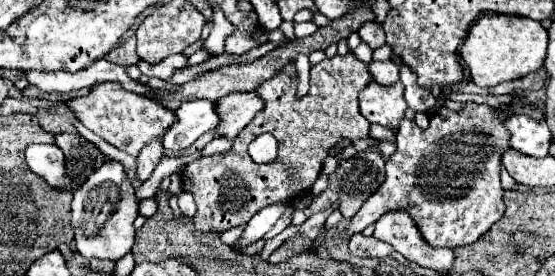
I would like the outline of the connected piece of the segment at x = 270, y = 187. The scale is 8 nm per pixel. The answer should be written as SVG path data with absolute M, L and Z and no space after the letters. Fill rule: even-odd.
M347 53L345 57L335 55L333 59L325 59L317 65L313 65L311 67L311 89L301 99L295 97L297 77L277 73L277 77L263 81L263 85L259 85L259 89L257 89L257 95L261 95L261 99L265 101L265 109L261 113L257 113L253 117L253 121L237 135L231 151L227 151L223 155L201 157L199 161L185 165L181 171L183 191L189 191L195 199L195 205L197 205L197 213L193 217L195 229L201 233L209 233L209 231L211 233L225 233L233 227L245 225L259 209L263 209L267 205L273 205L279 201L293 201L295 197L301 197L303 193L307 193L313 187L313 183L317 181L321 167L323 167L323 161L329 155L329 149L333 145L337 145L341 139L355 141L355 139L369 135L369 121L359 111L357 95L371 79L373 77L367 71L367 63L355 59L351 53ZM261 133L271 133L279 143L277 159L267 163L267 165L253 163L249 153L247 153L247 145Z

